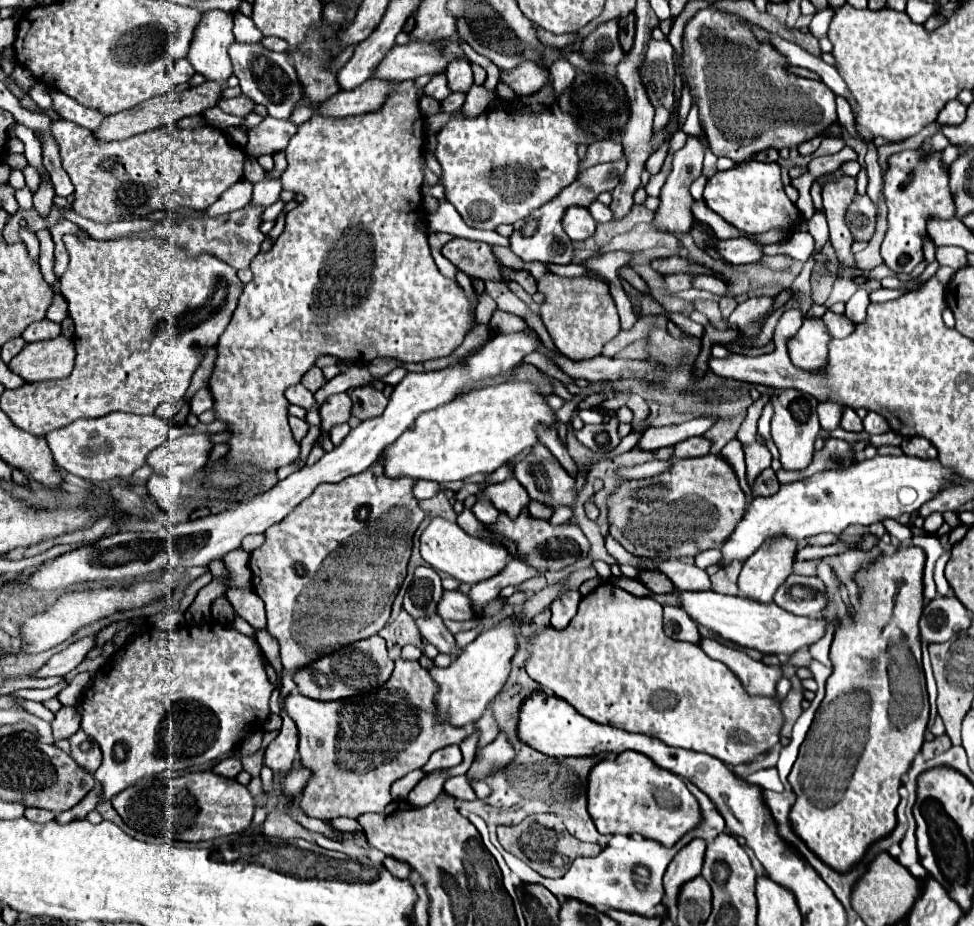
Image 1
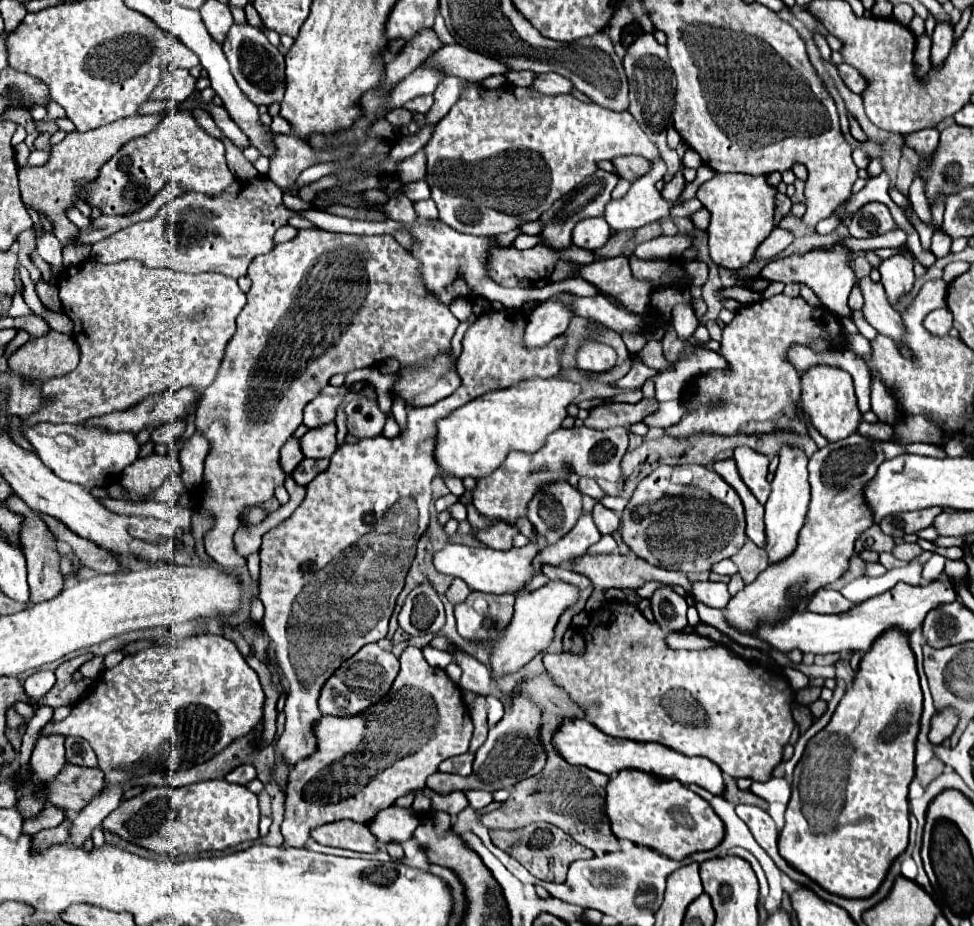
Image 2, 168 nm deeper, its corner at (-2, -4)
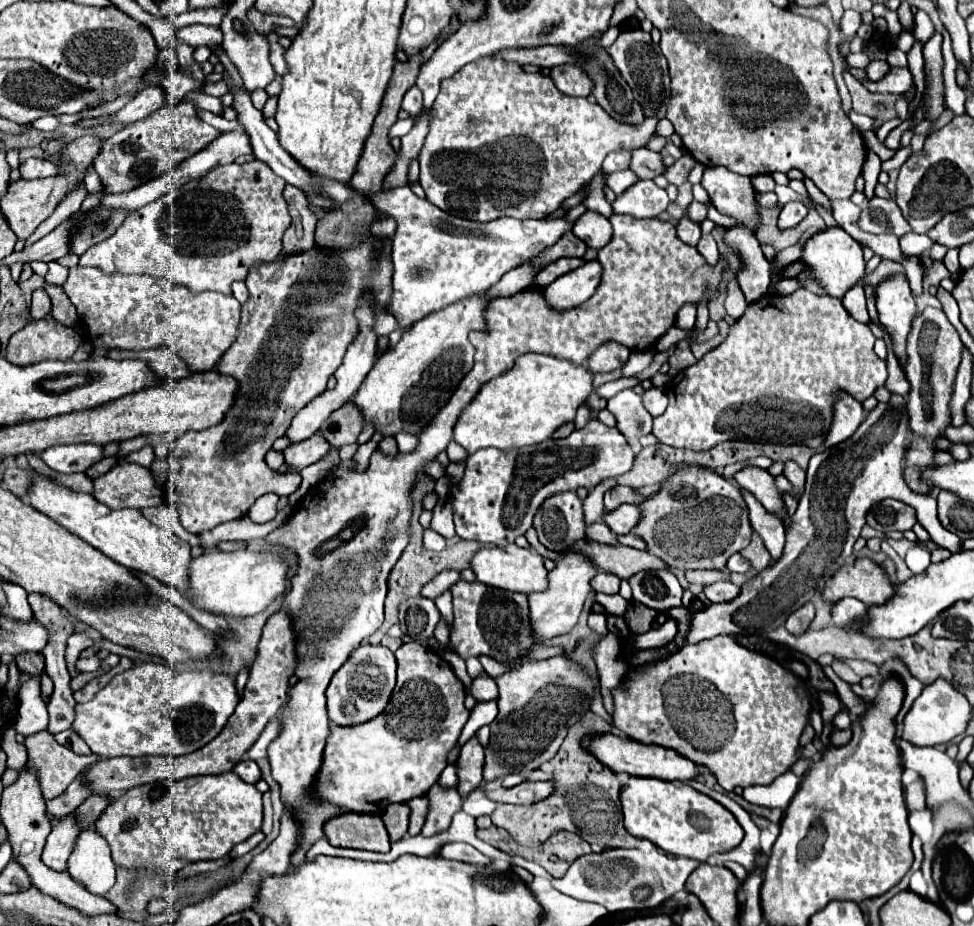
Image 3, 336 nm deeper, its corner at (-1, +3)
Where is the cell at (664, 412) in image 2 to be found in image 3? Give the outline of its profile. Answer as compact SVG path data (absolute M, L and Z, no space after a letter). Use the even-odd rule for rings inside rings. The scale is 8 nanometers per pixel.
M623 390L617 396L607 400L607 410L617 418L617 430L627 438L639 438L651 432L653 416L643 408L641 398L631 392Z

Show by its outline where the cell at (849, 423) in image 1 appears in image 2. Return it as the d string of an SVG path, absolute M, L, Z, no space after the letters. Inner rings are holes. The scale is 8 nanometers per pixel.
M862 421L858 431L860 431L860 435L868 435L868 437L880 439L880 441L890 441L894 437L894 427L884 421L876 421L876 423Z

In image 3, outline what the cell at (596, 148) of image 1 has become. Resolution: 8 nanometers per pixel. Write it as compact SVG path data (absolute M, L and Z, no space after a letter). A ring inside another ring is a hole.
M639 148L631 152L631 166L629 166L639 178L655 178L663 172L663 162L661 162L661 154L653 152L649 148Z

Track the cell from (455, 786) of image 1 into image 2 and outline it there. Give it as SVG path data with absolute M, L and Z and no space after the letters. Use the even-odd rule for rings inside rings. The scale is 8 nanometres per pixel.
M468 791L468 803L472 809L484 809L486 805L490 805L494 801L492 793L488 791Z

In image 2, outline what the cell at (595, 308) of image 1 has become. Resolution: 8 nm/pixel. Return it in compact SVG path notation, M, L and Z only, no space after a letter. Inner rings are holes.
M586 339L578 351L578 367L590 373L606 373L616 365L616 351L600 341Z

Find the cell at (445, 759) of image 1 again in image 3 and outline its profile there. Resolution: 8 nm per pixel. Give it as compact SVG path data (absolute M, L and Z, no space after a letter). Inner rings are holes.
M473 736L463 744L457 760L457 776L459 776L457 792L461 794L461 798L467 798L473 790L477 790L483 784L481 770L483 770L483 746Z

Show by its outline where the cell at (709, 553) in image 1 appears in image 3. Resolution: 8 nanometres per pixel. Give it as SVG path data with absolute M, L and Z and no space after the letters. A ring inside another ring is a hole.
M733 554L733 556L727 560L727 568L729 568L731 572L741 572L741 574L745 574L745 572L749 570L749 562L747 562L741 554Z

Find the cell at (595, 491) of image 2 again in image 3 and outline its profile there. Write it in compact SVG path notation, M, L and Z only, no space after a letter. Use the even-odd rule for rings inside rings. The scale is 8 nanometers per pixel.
M615 486L615 488L605 492L605 510L607 512L615 510L617 506L621 506L625 502L627 504L639 504L641 500L643 500L643 496L637 496L633 492L633 488L629 488L629 486Z

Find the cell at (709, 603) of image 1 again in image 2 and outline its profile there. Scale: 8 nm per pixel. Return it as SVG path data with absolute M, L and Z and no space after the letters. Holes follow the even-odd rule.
M940 577L928 585L906 585L906 583L898 583L894 589L876 595L856 607L852 607L848 613L840 613L840 615L818 615L818 613L792 613L784 623L778 623L774 627L770 625L760 625L756 629L754 635L758 635L760 639L768 641L774 649L778 651L792 651L792 649L800 649L802 653L850 653L850 651L860 651L866 653L872 643L886 631L890 629L900 629L902 633L912 633L914 629L918 629L926 617L928 611L944 605L944 603L952 603L958 599L956 593L956 581L952 577Z

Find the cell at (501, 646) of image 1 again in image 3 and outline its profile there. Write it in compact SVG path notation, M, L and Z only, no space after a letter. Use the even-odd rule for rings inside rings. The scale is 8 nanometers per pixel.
M571 552L569 556L561 558L557 562L557 566L549 572L549 586L547 590L543 592L533 592L529 598L529 624L531 624L531 636L537 640L537 642L545 642L545 640L551 640L555 636L561 636L565 632L569 632L579 614L581 614L581 608L583 608L583 602L585 598L589 596L591 592L591 578L597 574L599 570L581 554L577 552Z

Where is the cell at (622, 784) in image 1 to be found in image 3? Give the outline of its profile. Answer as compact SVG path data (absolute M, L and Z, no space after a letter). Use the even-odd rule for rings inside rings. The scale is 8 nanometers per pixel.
M629 776L619 798L627 832L635 838L651 840L655 846L675 856L705 862L715 852L727 852L735 848L743 838L743 830L735 816L725 806L697 792L689 784Z

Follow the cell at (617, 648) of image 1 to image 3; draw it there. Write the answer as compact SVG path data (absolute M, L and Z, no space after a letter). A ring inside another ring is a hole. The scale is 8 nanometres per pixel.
M715 636L711 640L701 640L699 644L687 644L677 654L663 662L633 668L625 674L623 686L615 686L613 694L613 726L627 734L631 740L643 744L659 744L675 748L679 754L687 756L695 764L707 766L723 786L723 790L733 790L737 786L771 784L777 776L789 770L797 760L799 736L807 724L807 714L811 710L809 692L803 682L771 660L769 656L757 654L735 642L735 636Z

